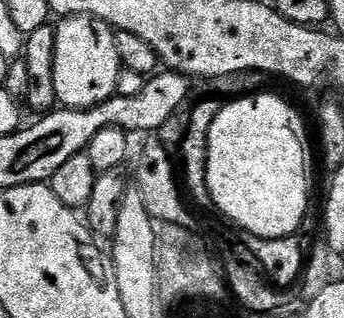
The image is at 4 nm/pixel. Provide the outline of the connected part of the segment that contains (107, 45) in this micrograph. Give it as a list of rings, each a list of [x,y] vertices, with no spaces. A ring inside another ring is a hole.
[[[67,16],[55,28],[55,94],[63,108],[93,108],[117,92],[117,83],[123,67],[117,49],[117,32],[107,22],[94,16]]]

